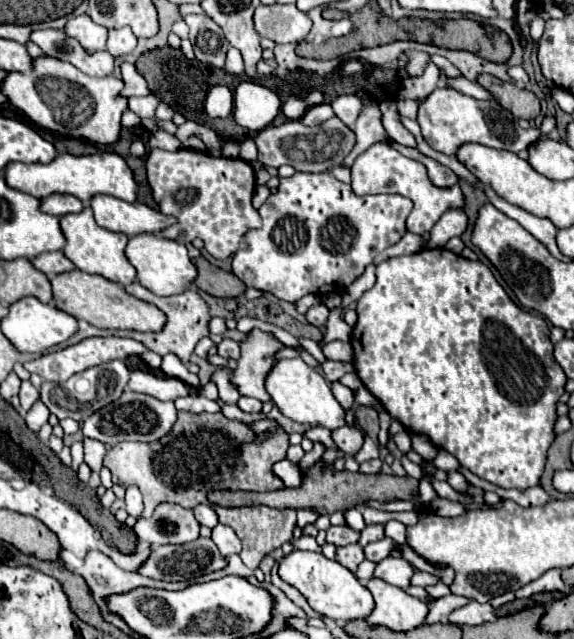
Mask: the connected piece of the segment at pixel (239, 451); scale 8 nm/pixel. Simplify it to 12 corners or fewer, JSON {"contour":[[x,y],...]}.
{"contour":[[179,411],[151,443],[113,445],[113,483],[159,503],[209,505],[213,489],[285,489],[263,441],[223,413]]}

